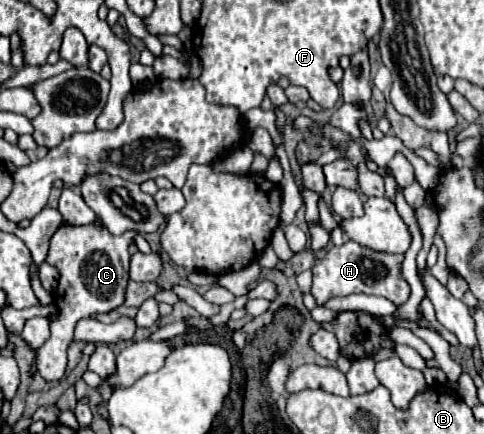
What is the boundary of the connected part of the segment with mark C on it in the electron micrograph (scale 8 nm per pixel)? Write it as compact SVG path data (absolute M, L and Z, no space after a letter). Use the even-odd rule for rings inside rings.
M63 224L51 238L47 262L59 270L59 286L55 294L55 306L59 310L59 320L51 324L51 336L35 352L37 372L49 382L59 380L65 374L67 348L73 340L73 328L77 320L89 318L99 312L111 312L125 302L125 288L129 280L127 248L133 242L135 232L125 232L121 236L101 230L97 224L69 226Z

